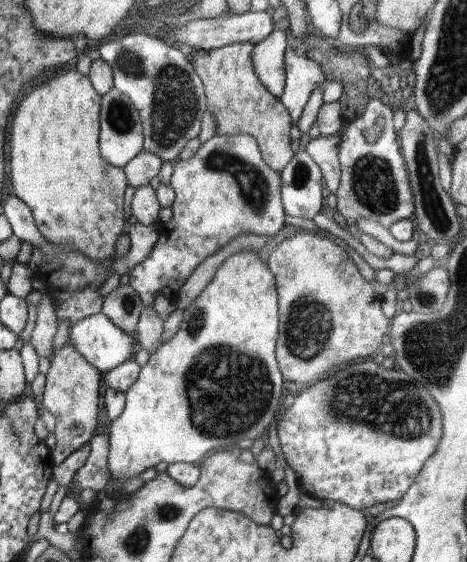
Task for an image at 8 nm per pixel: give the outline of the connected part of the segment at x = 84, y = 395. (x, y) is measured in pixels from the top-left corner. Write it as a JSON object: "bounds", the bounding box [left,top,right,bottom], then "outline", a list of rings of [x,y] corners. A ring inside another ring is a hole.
{"bounds":[43,335,103,466],"outline":[[[71,335],[63,348],[55,350],[50,358],[51,367],[46,374],[43,391],[44,409],[56,417],[54,436],[56,446],[50,451],[50,460],[54,466],[61,465],[71,453],[77,451],[97,433],[97,412],[99,405],[99,387],[103,383],[103,373],[93,367],[75,348]]]}

